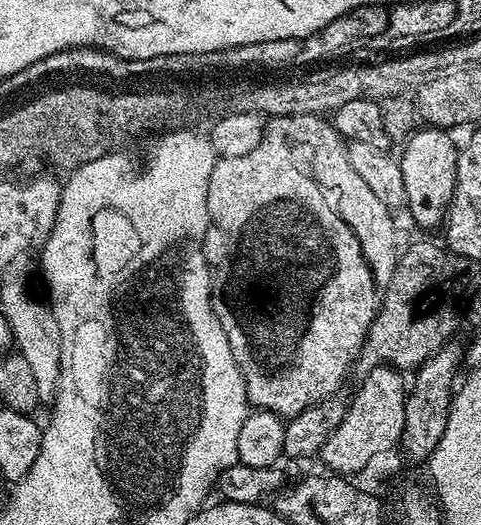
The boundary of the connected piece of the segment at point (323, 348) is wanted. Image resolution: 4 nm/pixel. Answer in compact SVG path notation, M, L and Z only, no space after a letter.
M273 118L266 123L265 133L261 141L253 150L247 154L239 154L239 158L218 159L211 170L211 178L207 186L207 206L209 207L209 219L214 225L219 225L226 232L227 237L240 246L242 259L235 269L236 278L228 284L229 296L217 308L224 321L225 330L229 332L227 342L231 342L231 354L235 358L237 368L241 371L241 377L245 379L245 398L254 409L262 412L273 412L282 418L292 418L300 414L304 408L310 408L321 400L330 399L333 392L345 380L349 368L354 367L358 354L365 341L365 335L379 307L379 289L373 281L371 270L363 258L363 250L359 246L359 238L335 214L335 210L327 202L323 190L295 162L291 154L291 146L286 141L287 124L284 119Z

